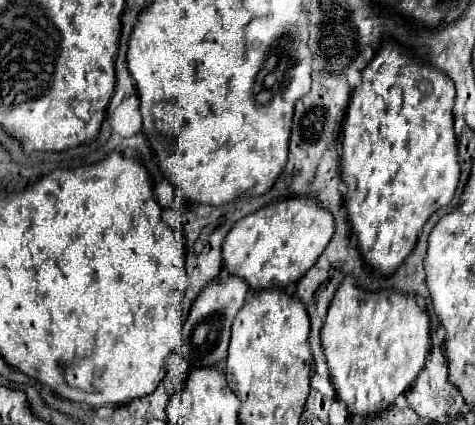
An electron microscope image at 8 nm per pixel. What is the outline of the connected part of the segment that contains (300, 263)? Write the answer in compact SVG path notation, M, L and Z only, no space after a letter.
M276 201L256 213L250 213L234 223L222 243L224 267L230 275L242 277L252 291L260 289L284 289L288 283L300 281L304 273L318 261L326 245L334 235L334 217L330 211L320 209L314 201Z

